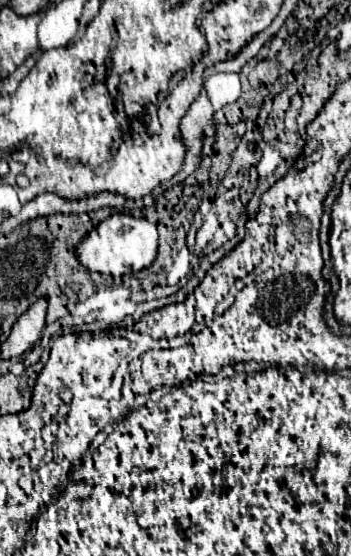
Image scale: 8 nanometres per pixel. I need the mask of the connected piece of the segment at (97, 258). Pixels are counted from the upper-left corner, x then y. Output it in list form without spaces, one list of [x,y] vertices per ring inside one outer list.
[[[112,215],[102,221],[86,239],[82,239],[80,247],[76,247],[80,263],[88,271],[106,273],[112,277],[138,273],[142,269],[152,267],[158,255],[158,229],[146,219],[136,219],[130,215]]]

